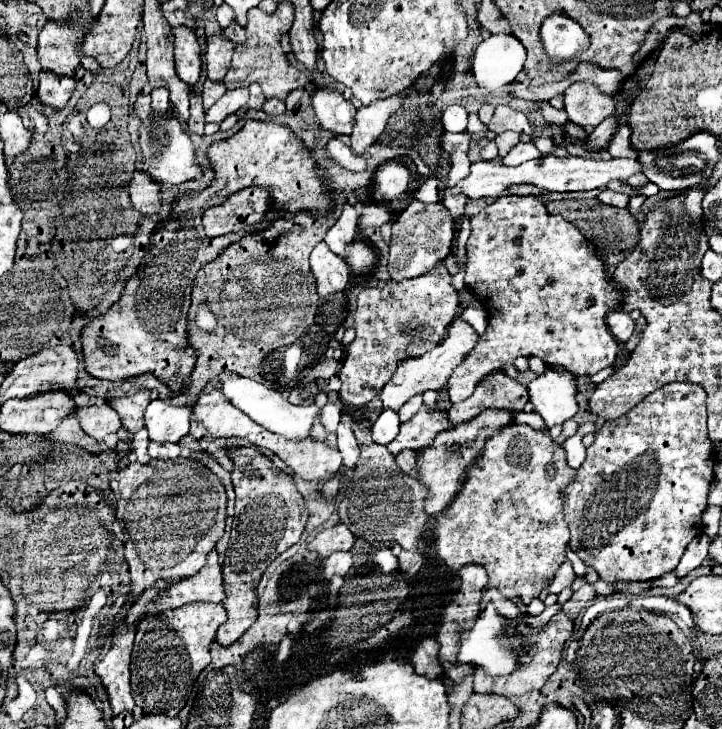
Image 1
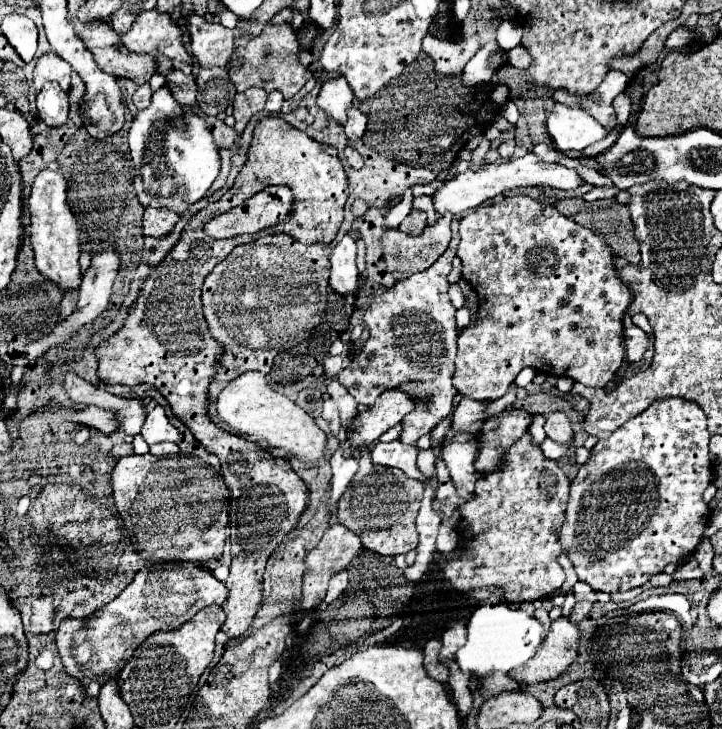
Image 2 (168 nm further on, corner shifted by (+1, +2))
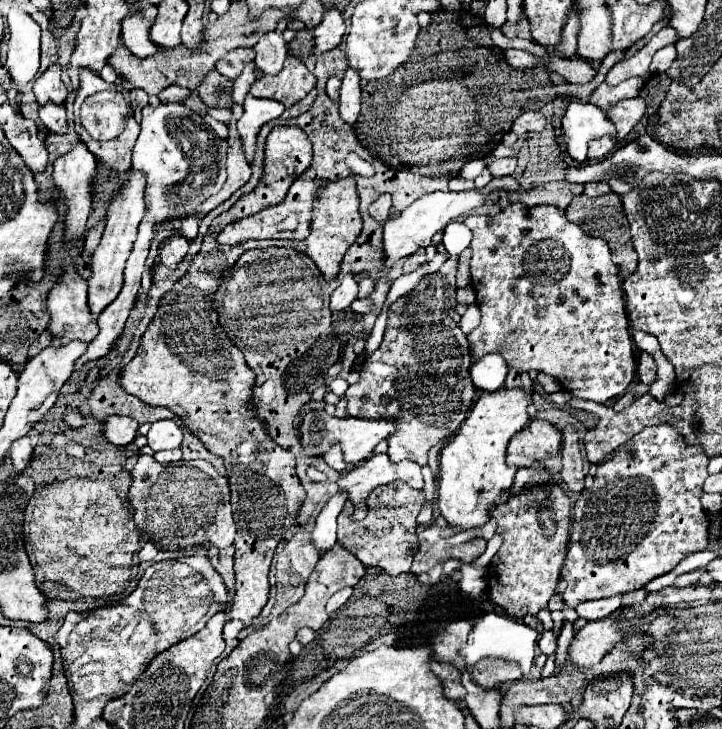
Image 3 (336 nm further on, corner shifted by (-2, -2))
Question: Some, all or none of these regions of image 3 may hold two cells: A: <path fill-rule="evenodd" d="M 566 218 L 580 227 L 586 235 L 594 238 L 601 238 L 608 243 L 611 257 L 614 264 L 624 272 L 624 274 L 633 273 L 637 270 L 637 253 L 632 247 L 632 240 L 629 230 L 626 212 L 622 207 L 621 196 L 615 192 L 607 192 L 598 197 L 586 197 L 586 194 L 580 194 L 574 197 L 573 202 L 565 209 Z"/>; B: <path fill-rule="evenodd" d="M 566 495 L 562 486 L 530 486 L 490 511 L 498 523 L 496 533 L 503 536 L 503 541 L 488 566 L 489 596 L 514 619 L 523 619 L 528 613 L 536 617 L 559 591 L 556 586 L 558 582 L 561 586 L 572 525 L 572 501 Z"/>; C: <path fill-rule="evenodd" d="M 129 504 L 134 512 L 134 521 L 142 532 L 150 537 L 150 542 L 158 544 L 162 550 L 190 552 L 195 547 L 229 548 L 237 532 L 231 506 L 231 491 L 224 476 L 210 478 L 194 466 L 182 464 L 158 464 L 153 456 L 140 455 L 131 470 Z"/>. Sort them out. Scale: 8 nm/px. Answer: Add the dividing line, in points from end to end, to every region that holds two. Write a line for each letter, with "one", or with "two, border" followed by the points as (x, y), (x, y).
A: one
B: one
C: one

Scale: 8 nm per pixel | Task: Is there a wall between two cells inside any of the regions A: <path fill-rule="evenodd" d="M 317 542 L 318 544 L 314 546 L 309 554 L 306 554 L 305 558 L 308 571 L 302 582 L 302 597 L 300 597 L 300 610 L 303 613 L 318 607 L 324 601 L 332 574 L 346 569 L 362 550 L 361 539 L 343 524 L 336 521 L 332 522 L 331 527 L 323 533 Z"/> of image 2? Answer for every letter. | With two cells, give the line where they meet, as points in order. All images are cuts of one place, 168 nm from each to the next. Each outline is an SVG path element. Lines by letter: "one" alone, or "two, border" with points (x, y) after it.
A: one

